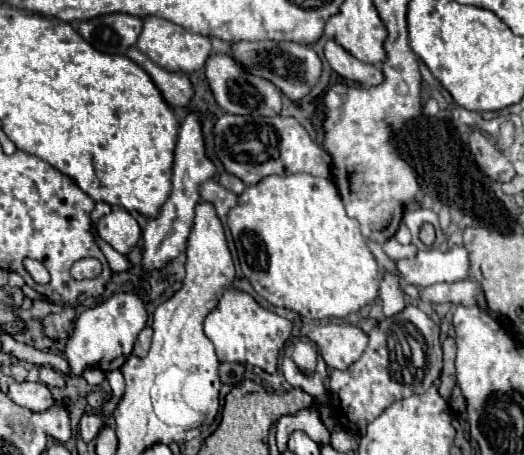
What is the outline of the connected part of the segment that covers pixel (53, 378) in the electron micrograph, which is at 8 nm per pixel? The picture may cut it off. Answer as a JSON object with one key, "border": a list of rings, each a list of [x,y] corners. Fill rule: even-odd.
{"border":[[[42,367],[40,369],[40,379],[48,385],[48,387],[66,387],[66,379],[64,373],[50,369],[50,367]]]}

